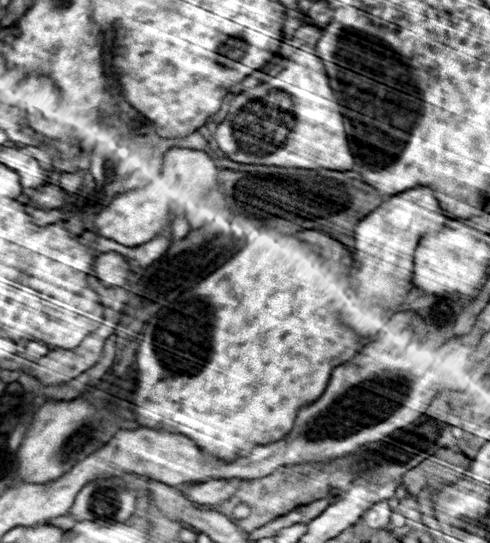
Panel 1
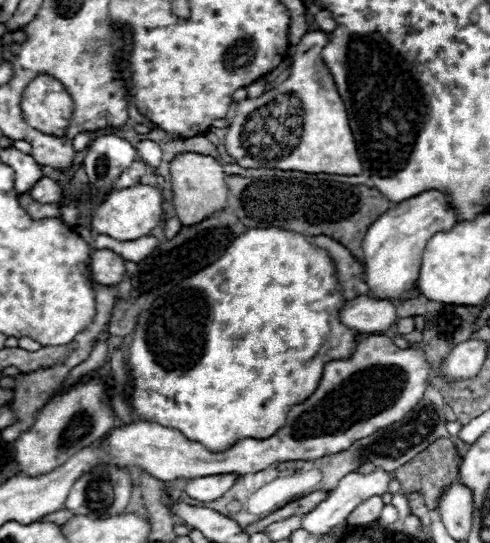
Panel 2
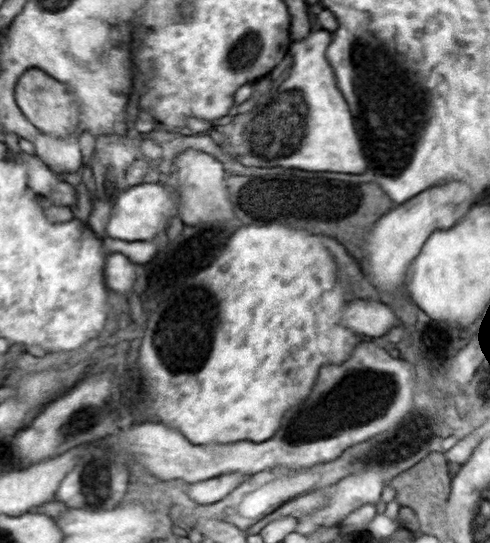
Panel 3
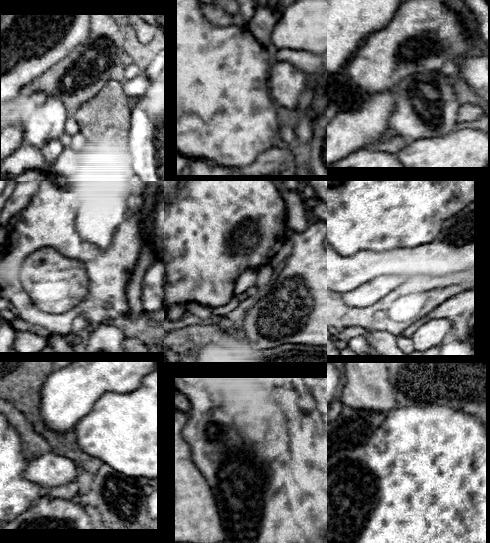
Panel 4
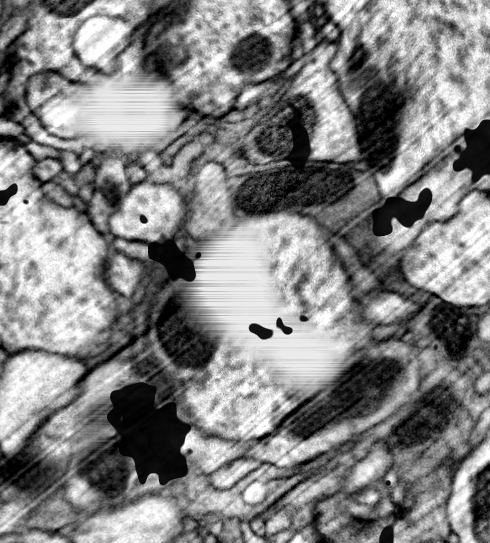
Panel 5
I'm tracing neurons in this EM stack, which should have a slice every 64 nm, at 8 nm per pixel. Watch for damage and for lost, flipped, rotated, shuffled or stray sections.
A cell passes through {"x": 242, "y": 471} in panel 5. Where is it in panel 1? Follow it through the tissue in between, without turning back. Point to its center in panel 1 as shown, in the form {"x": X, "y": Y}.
{"x": 214, "y": 491}

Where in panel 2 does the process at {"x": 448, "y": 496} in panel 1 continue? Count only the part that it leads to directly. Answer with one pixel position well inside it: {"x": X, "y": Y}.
{"x": 456, "y": 508}

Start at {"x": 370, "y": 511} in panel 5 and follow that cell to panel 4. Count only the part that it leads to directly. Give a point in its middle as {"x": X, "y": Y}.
{"x": 26, "y": 158}

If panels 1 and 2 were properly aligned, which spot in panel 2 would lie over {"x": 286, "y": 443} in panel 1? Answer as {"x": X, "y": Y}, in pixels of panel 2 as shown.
{"x": 279, "y": 438}

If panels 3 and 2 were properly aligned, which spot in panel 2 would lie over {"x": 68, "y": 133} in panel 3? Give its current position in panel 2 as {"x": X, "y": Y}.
{"x": 66, "y": 134}

